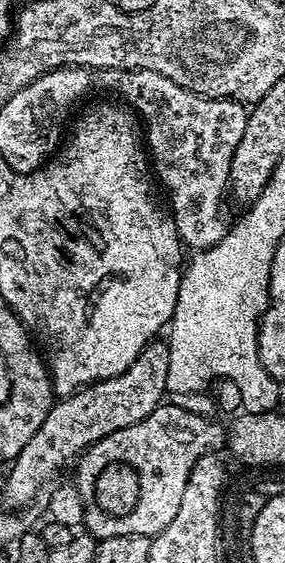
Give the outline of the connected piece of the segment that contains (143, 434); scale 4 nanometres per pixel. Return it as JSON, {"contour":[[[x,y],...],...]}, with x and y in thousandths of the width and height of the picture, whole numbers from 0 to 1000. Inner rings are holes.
{"contour":[[[575,714],[512,742],[428,764],[400,764],[305,798],[302,806],[284,808],[263,826],[270,831],[260,853],[263,870],[284,885],[291,936],[302,945],[340,961],[358,961],[414,948],[498,948],[540,956],[568,941],[582,941],[582,934],[611,927],[625,899],[639,899],[639,877],[653,870],[667,835],[681,835],[712,810],[768,805],[768,796],[789,794],[789,755],[754,750],[754,744],[674,735],[632,721]]]}

